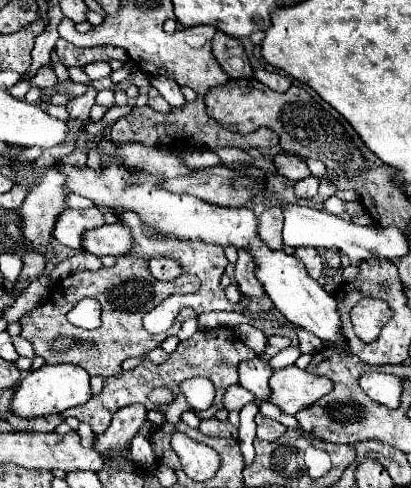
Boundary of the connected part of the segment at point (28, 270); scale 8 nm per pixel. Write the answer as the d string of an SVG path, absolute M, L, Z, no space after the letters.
M35 251L23 253L23 269L21 269L23 281L31 281L39 277L43 269L45 269L45 257L41 253L35 253Z

